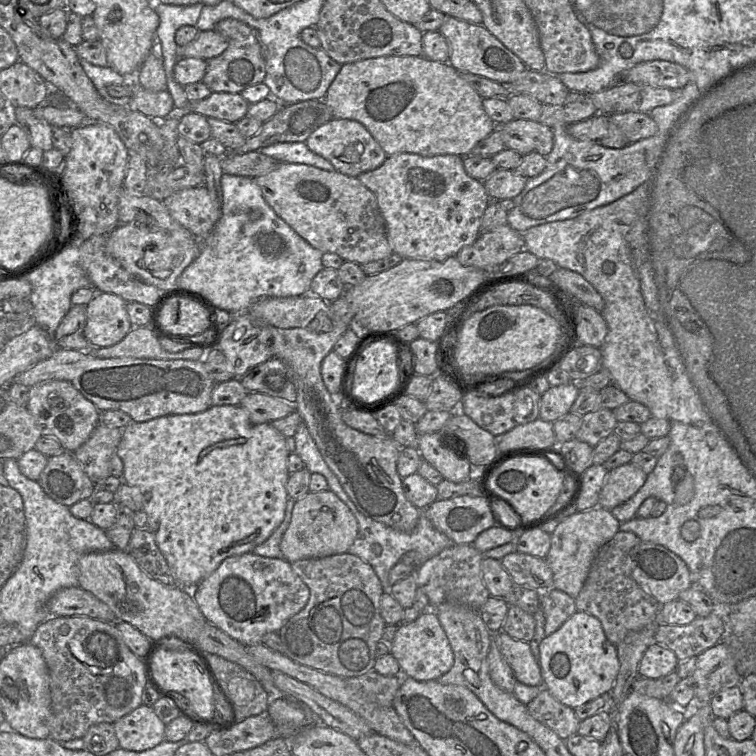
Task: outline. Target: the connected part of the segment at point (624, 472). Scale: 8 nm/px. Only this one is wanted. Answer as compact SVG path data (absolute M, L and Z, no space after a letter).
M629 462L608 472L600 493L599 507L612 510L625 503L644 485L648 474Z

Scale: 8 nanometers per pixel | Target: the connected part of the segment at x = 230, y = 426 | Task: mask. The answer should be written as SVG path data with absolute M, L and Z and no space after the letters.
M213 405L203 412L194 414L167 415L145 422L131 421L122 430L116 454L123 462L122 481L131 487L136 487L142 495L143 511L149 518L149 532L153 534L158 548L169 565L175 586L193 589L209 577L226 558L253 552L271 536L284 519L288 500L286 484L290 475L287 469L290 440L270 423L253 424L246 410L240 405Z

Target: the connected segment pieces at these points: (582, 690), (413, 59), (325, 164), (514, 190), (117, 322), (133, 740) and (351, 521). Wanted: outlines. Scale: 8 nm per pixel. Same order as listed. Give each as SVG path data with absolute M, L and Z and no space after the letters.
M577 610L554 633L544 637L540 642L539 651L544 688L558 701L573 709L610 693L619 672L616 646L606 638L600 620L584 611Z
M381 56L343 64L323 100L333 118L360 122L387 156L398 153L426 157L452 154L464 158L497 126L483 108L483 97L463 79L460 72L448 62L435 62L423 56Z
M305 142L275 143L259 151L279 162L307 164L326 171L335 171L334 166L328 160L311 151Z
M496 169L483 183L489 197L499 201L515 198L523 190L527 179L514 170Z
M97 292L86 305L84 336L91 347L108 347L120 342L132 329L127 302L120 296Z
M141 704L113 723L120 748L141 752L165 740L166 725L152 707Z
M308 492L295 502L289 527L280 542L280 550L283 559L290 563L343 554L349 550L357 534L356 518L334 492Z

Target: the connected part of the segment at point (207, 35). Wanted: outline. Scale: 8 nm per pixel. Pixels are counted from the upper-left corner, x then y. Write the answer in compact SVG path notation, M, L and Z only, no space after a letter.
M215 30L199 31L197 37L184 46L178 46L178 58L195 57L210 60L222 54L228 40Z

